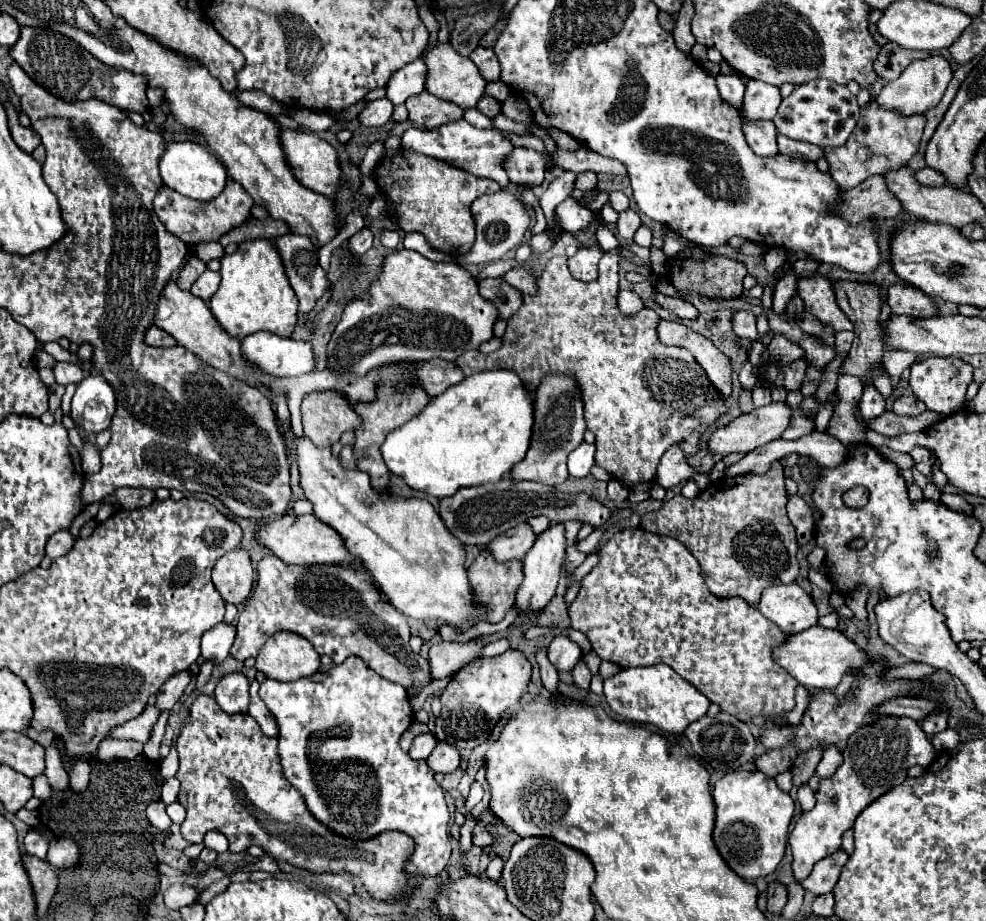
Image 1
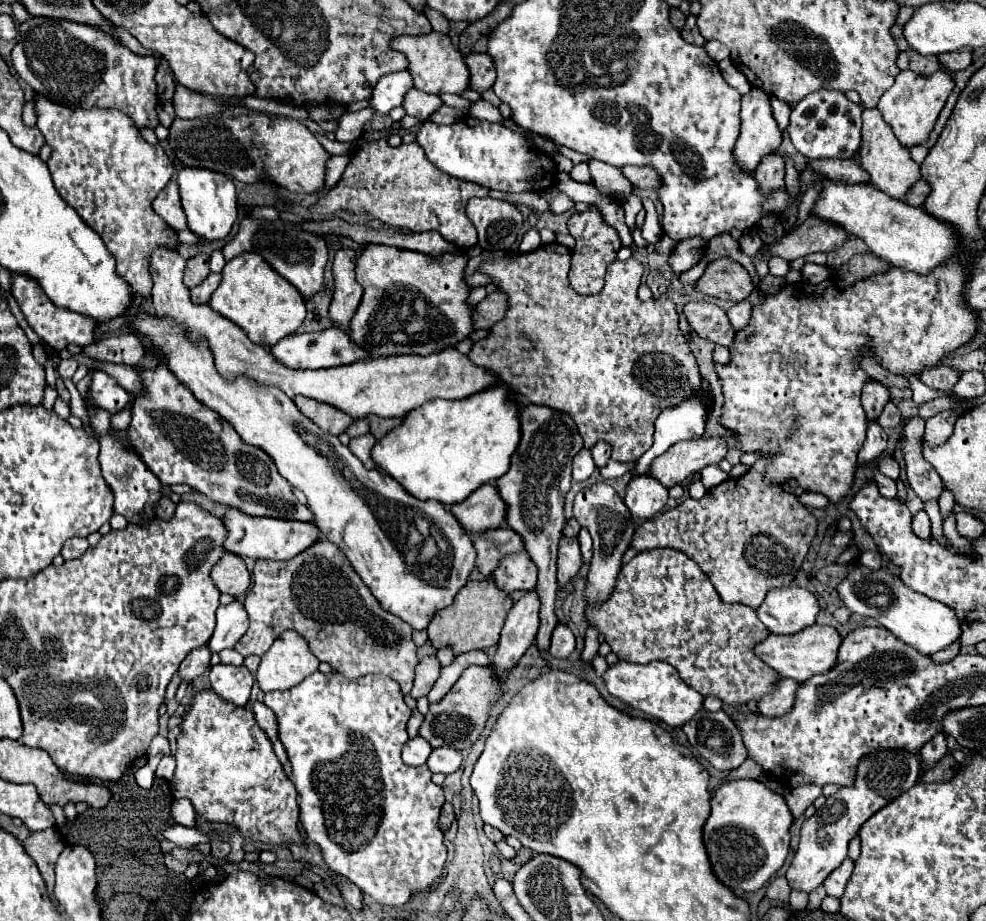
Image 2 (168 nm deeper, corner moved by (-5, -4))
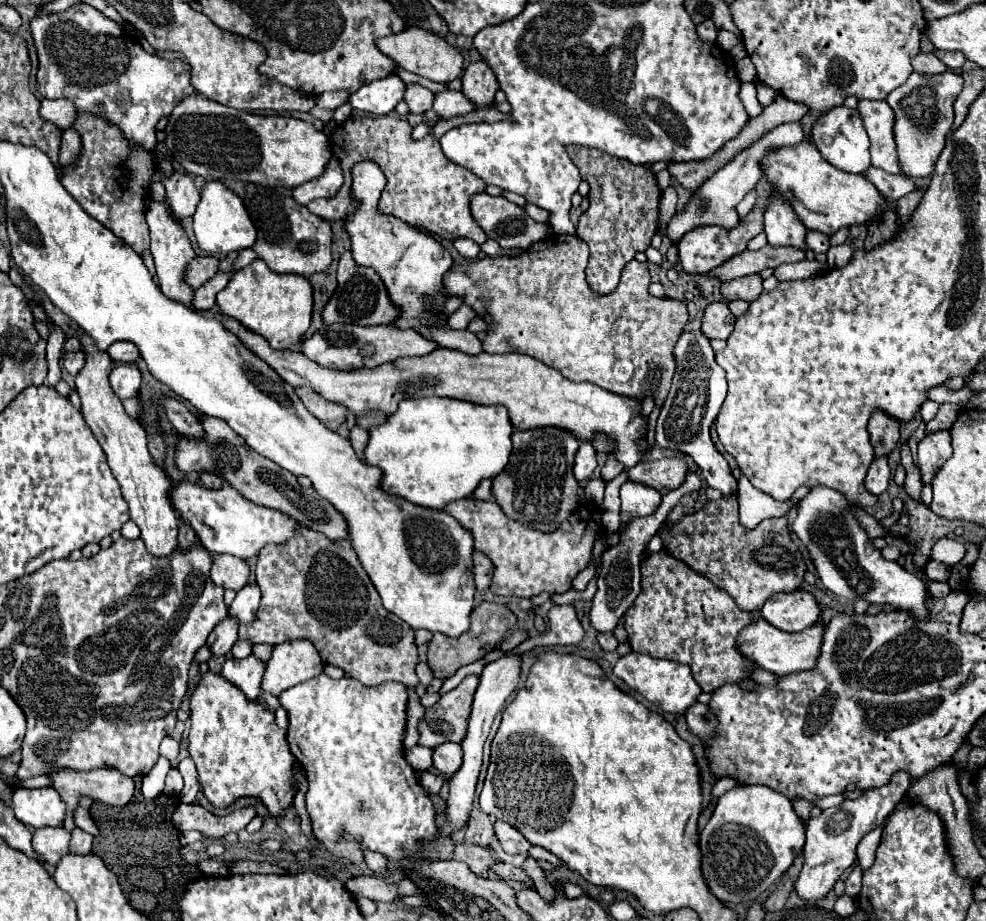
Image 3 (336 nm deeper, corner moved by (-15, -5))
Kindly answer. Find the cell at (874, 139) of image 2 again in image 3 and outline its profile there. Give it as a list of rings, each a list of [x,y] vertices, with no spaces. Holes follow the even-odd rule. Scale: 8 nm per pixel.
[[[859,100],[857,112],[871,140],[871,164],[889,174],[899,174],[893,140],[893,112],[885,100]]]

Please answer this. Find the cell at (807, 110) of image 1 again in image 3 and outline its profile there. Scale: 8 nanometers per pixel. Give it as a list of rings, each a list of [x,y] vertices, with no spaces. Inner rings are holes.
[[[835,106],[827,114],[819,116],[811,128],[811,142],[817,144],[821,156],[839,170],[845,170],[851,174],[863,174],[867,170],[867,166],[871,166],[869,136],[855,110],[849,110],[845,106]]]

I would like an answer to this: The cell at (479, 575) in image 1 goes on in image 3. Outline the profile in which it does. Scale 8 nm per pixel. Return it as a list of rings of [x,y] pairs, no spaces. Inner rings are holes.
[[[483,602],[481,606],[477,606],[471,614],[471,628],[467,632],[463,632],[463,636],[455,638],[455,640],[447,640],[447,636],[439,636],[435,634],[429,642],[429,650],[427,650],[427,664],[433,672],[435,678],[449,678],[457,672],[457,668],[465,666],[465,664],[471,664],[475,660],[481,660],[487,652],[491,652],[497,642],[515,628],[515,614],[507,608],[507,606],[497,606],[497,604],[491,604],[491,602]]]

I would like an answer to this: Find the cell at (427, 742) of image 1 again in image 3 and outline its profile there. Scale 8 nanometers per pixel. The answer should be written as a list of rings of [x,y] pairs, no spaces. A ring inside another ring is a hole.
[[[413,746],[413,748],[407,748],[405,750],[405,760],[407,764],[415,770],[415,772],[423,772],[423,770],[429,770],[433,760],[431,760],[431,752],[429,748],[423,748],[423,746]]]

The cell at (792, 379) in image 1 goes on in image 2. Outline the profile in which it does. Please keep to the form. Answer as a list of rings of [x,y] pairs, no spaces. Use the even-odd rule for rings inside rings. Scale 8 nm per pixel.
[[[767,455],[759,457],[743,477],[709,489],[699,501],[685,499],[675,509],[647,519],[635,531],[629,548],[679,549],[697,561],[725,603],[743,603],[757,609],[769,589],[787,587],[795,581],[817,531],[817,519],[791,491],[777,483],[765,483],[769,463]]]

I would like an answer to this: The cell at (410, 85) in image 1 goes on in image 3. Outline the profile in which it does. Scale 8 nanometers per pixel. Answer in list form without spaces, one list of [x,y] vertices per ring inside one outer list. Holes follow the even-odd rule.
[[[391,74],[381,80],[373,80],[359,88],[355,94],[351,94],[349,102],[355,110],[383,116],[395,110],[395,106],[403,100],[403,80],[397,74]]]

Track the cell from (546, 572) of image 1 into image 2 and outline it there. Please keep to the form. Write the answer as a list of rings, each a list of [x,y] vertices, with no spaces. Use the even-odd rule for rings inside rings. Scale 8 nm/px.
[[[531,589],[509,611],[495,653],[493,669],[497,675],[515,667],[523,653],[535,643],[535,635],[539,631],[539,607],[541,597],[535,589]]]

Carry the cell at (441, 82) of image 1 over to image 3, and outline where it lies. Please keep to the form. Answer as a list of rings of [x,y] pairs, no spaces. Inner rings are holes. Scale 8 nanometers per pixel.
[[[405,28],[399,34],[379,38],[375,44],[397,66],[401,66],[401,68],[405,68],[405,70],[409,70],[409,72],[413,72],[417,76],[423,76],[427,80],[445,84],[445,82],[451,82],[451,80],[455,80],[455,78],[459,78],[463,74],[463,58],[461,58],[461,54],[453,46],[449,46],[445,42],[445,38],[439,38],[433,32],[427,32],[423,28]]]

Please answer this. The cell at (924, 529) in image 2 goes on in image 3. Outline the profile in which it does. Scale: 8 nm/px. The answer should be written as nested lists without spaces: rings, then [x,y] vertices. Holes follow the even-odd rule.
[[[941,538],[935,546],[933,546],[933,560],[939,560],[947,566],[955,566],[963,556],[965,556],[967,548],[963,542],[959,540],[951,540],[951,538]]]

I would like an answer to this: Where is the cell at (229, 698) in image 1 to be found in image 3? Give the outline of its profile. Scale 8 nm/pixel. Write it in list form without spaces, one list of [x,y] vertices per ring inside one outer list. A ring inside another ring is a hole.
[[[251,654],[243,660],[227,658],[221,674],[237,688],[241,688],[249,700],[257,700],[257,696],[261,694],[263,672],[265,672],[265,664]]]

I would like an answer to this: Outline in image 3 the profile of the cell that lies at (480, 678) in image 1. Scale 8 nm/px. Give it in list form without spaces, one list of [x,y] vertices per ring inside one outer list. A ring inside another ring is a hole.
[[[465,676],[455,690],[443,694],[431,708],[427,708],[423,720],[419,722],[417,744],[435,748],[443,742],[461,742],[463,732],[467,732],[469,706],[477,684],[477,676]]]

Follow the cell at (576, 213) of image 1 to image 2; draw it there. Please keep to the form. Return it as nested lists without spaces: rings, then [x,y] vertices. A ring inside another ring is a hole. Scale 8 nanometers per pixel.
[[[513,193],[505,199],[513,201],[513,203],[523,203],[523,205],[527,205],[529,209],[533,209],[537,213],[547,213],[549,211],[549,205],[547,205],[547,201],[541,193]]]

